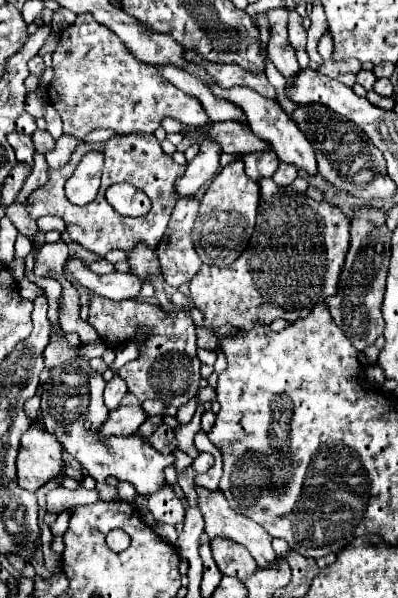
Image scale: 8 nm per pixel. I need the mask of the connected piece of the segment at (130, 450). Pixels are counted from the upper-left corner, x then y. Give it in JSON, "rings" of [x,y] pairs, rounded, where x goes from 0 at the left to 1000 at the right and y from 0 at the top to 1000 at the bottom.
{"rings":[[[188,607],[178,614],[143,614],[123,620],[123,630],[108,644],[103,661],[103,691],[108,711],[123,724],[138,724],[143,737],[158,751],[183,761],[239,804],[264,804],[269,798],[294,798],[324,804],[349,828],[384,828],[410,818],[415,808],[415,781],[435,778],[440,764],[410,761],[384,751],[349,727],[319,731],[279,731],[269,737],[249,737],[249,714],[264,707],[274,687],[259,674],[264,637],[249,624],[229,620],[219,607]]]}

